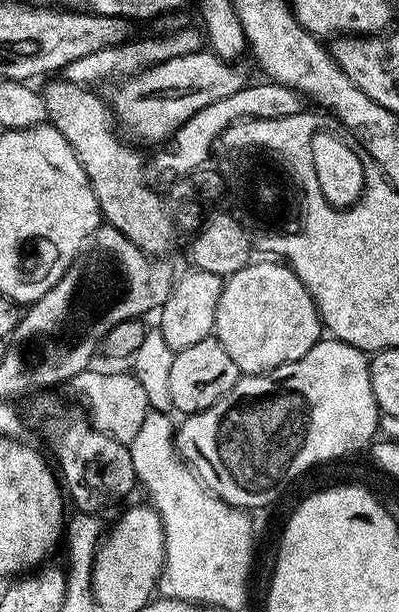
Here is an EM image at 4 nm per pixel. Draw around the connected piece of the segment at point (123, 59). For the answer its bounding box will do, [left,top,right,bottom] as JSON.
[61,29,203,87]

